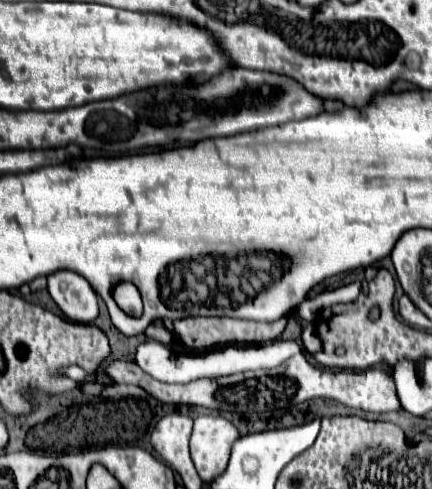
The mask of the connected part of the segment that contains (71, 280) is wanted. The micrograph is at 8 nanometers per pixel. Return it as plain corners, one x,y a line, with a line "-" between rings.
52,272
48,276
48,292
66,318
84,324
92,324
98,318
98,296
78,272

